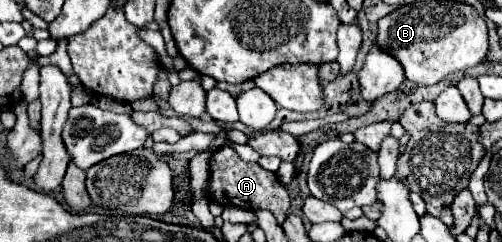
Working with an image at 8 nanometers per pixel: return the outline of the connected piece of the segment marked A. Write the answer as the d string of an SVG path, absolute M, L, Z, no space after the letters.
M221 147L213 153L211 163L211 179L209 179L209 197L217 201L219 205L235 205L243 209L269 209L279 223L285 221L287 209L289 209L289 193L287 189L277 181L275 173L265 171L259 163L245 163L241 157L229 147Z

